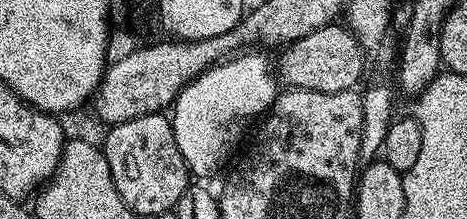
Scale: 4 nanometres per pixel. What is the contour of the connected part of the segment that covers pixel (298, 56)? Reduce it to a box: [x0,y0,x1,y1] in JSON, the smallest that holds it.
[277,22,365,93]

